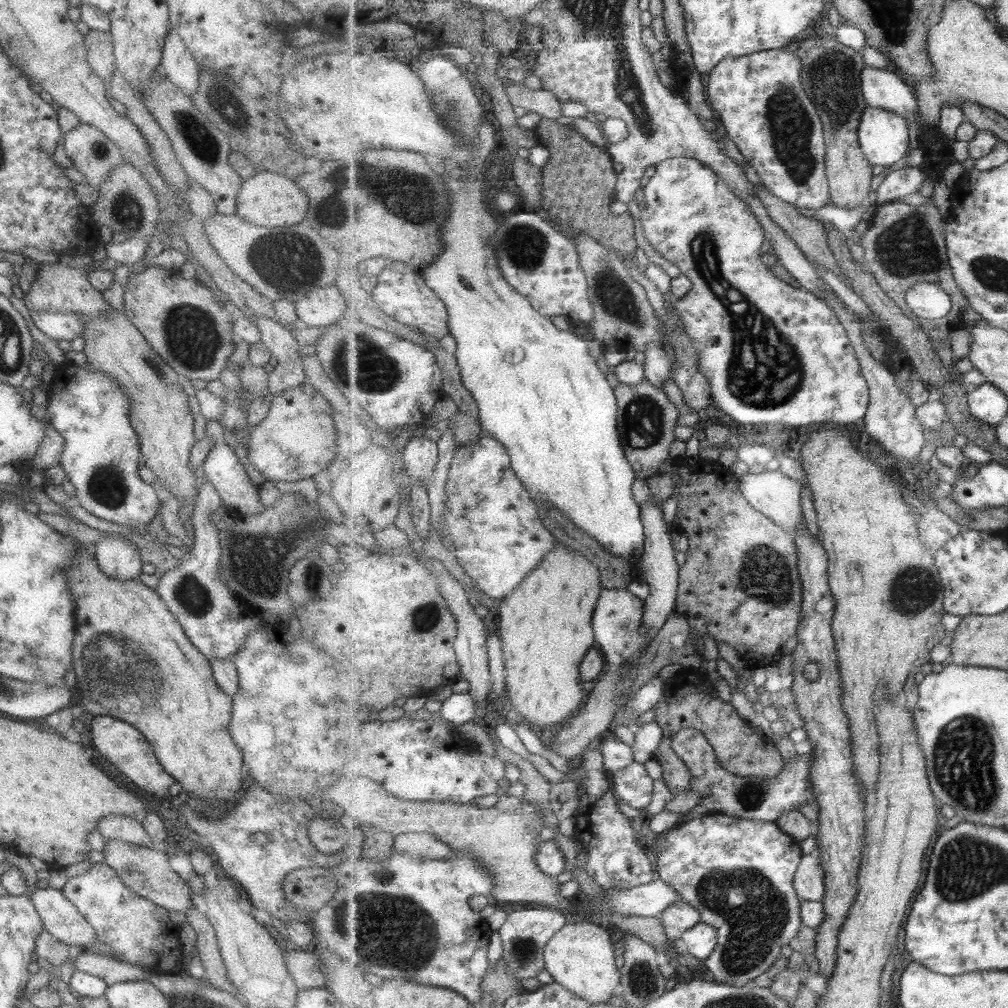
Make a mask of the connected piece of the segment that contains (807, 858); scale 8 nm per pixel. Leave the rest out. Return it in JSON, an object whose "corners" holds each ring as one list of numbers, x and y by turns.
{"corners":[[820,850,811,855,804,855,800,865,795,888,803,902,814,900,822,902,827,895,827,873,820,859]]}

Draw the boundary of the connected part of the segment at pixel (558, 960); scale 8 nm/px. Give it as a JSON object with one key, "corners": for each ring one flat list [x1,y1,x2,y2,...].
{"corners":[[587,920,567,924,546,947,547,970,556,982,570,988,592,1004,606,1004,623,984,623,974,616,962,614,930]]}

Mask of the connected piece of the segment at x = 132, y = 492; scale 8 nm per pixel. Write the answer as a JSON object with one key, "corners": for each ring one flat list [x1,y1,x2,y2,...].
{"corners":[[88,364,77,365,76,374,70,376,64,386,68,396,50,396,47,419,64,437,64,452,59,465,76,488,74,499,90,514,108,522,129,526,134,529,134,534,142,534,147,538,149,532,144,528,159,512,161,502,157,486,144,482,139,475,141,446,139,436,130,422,131,401,124,386,102,371,90,369]]}

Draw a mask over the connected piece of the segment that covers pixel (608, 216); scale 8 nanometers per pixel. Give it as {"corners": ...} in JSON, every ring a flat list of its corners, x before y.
{"corners":[[544,118,536,128,539,144,546,145,552,151,550,164,543,170,544,207,554,216,566,216,568,226,595,237,604,242,608,248,616,248,622,260,630,258,636,261,636,220,631,213,619,217,612,213,612,206,617,200,619,174,608,149,584,139,583,134,573,125,562,125,556,120]]}

